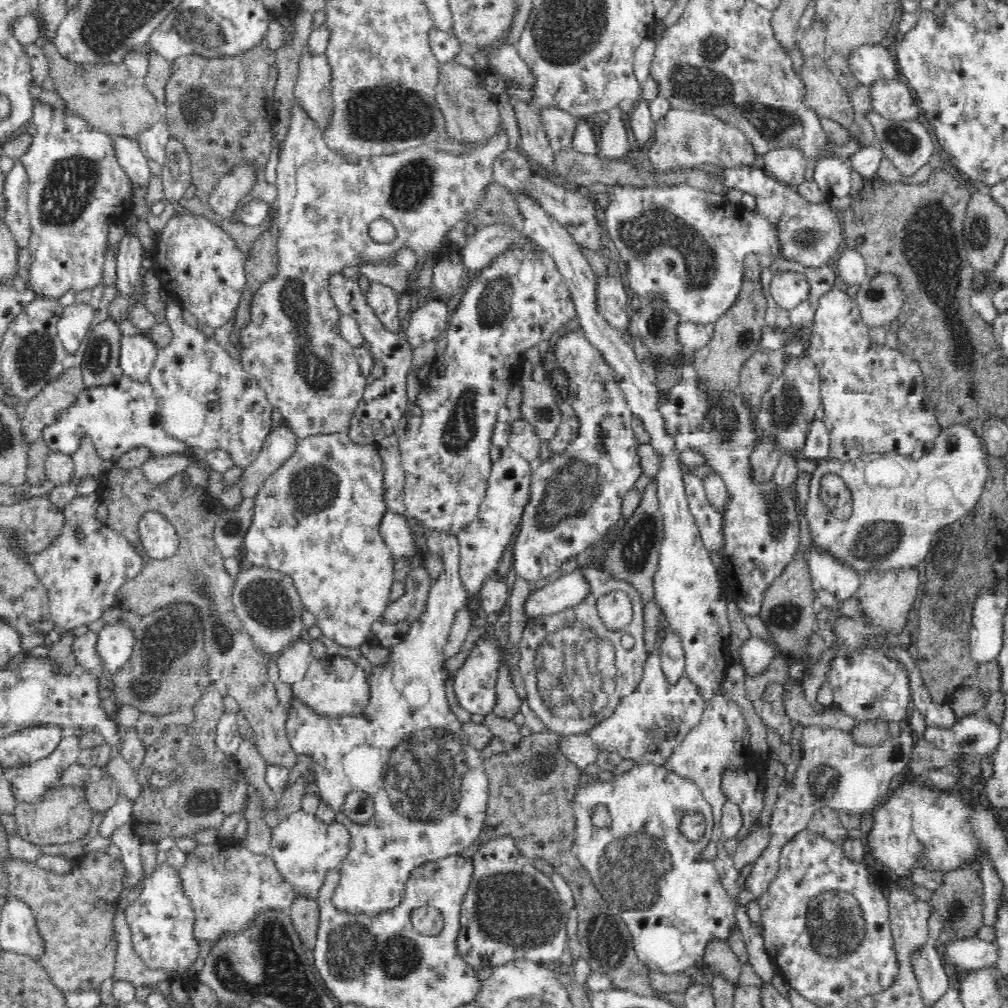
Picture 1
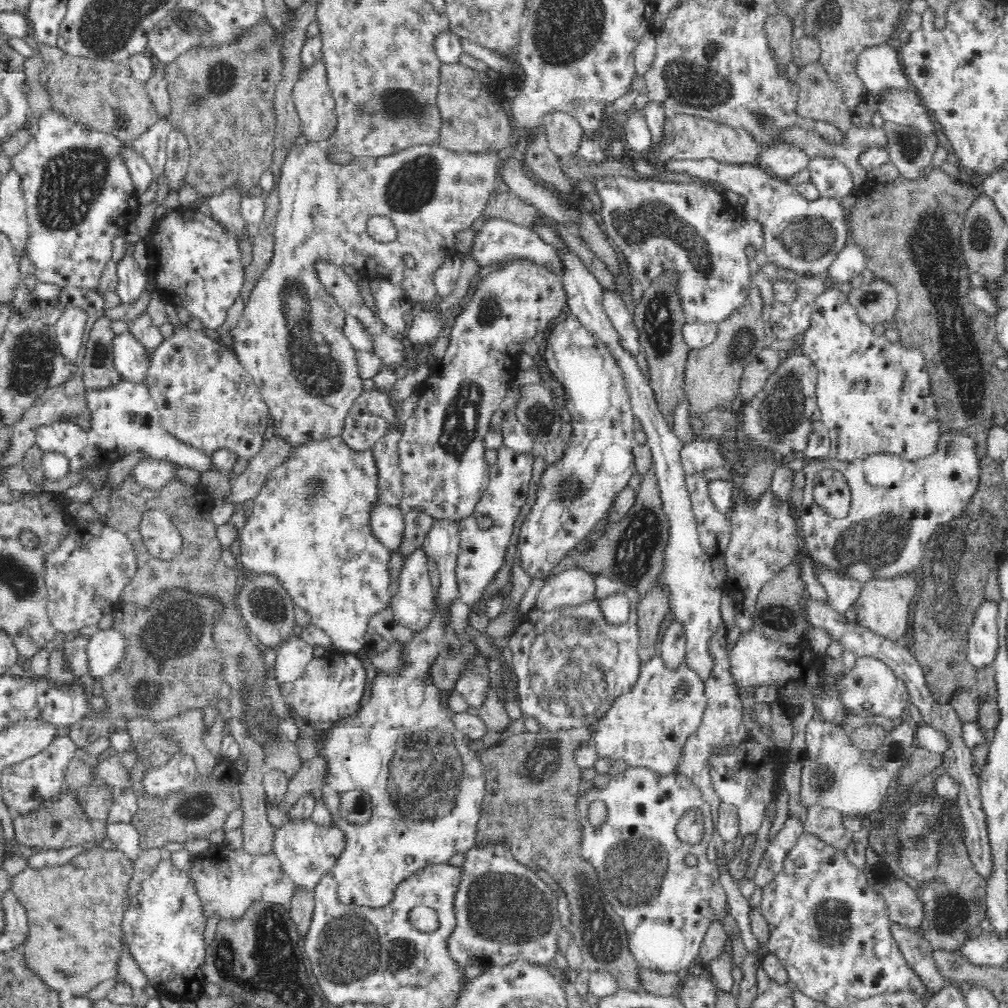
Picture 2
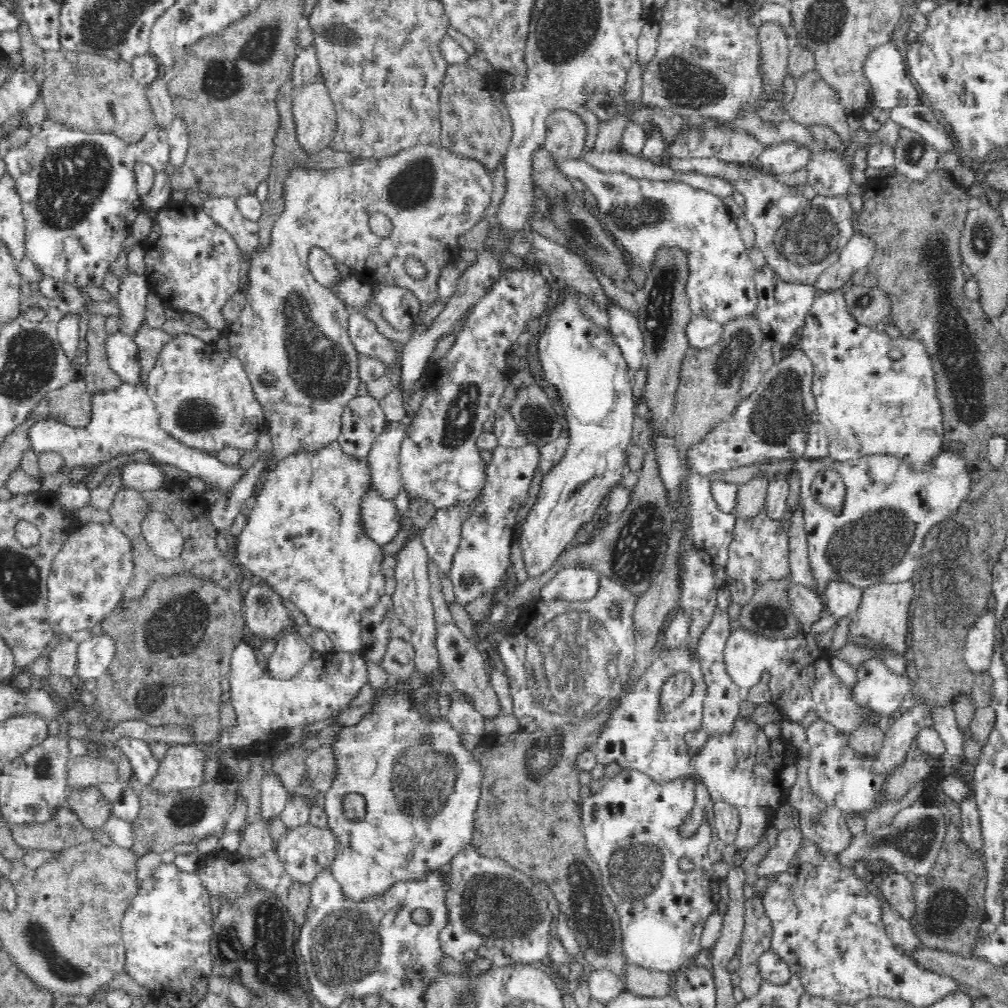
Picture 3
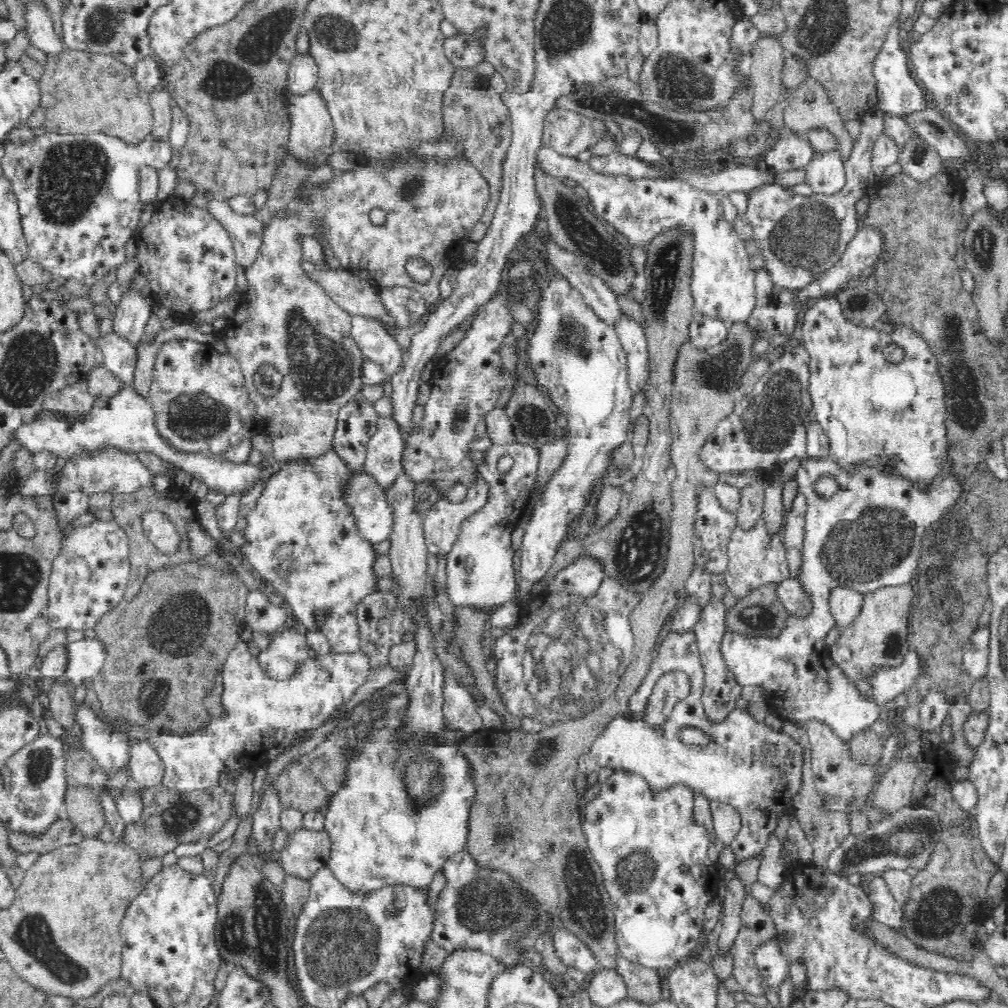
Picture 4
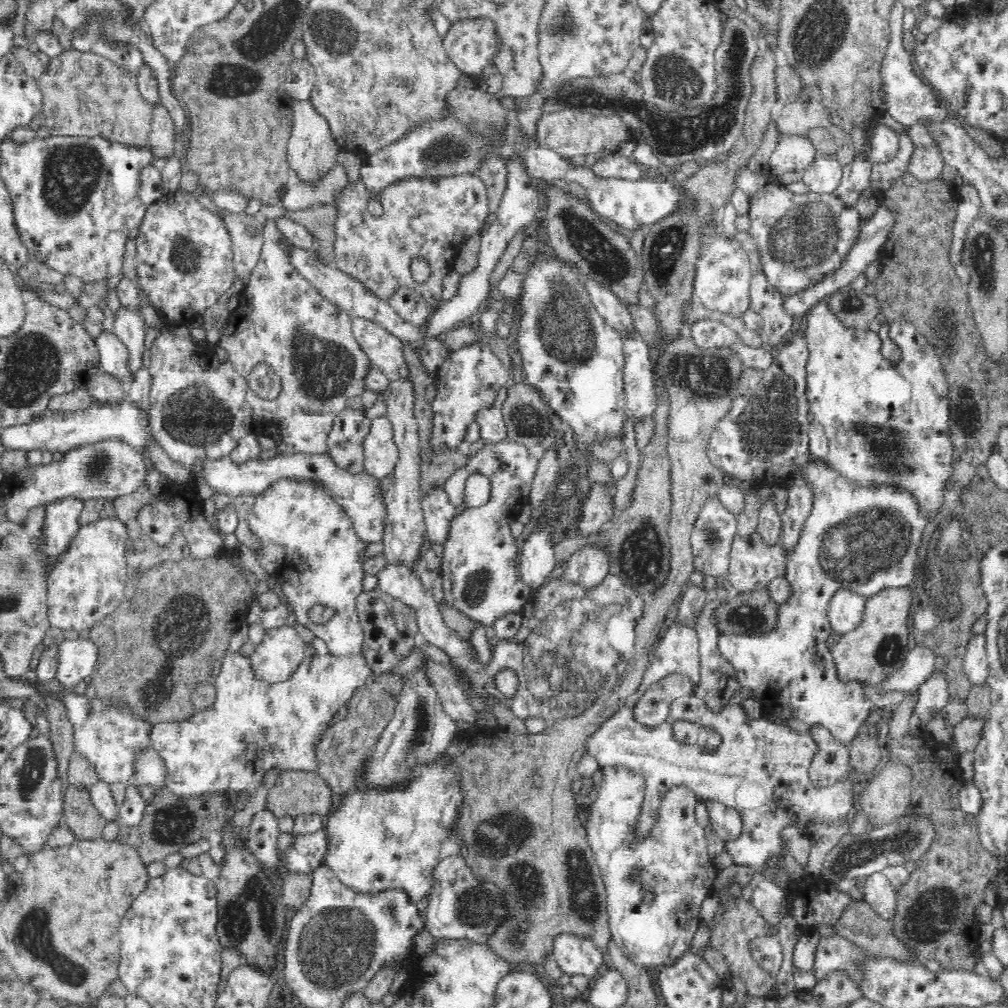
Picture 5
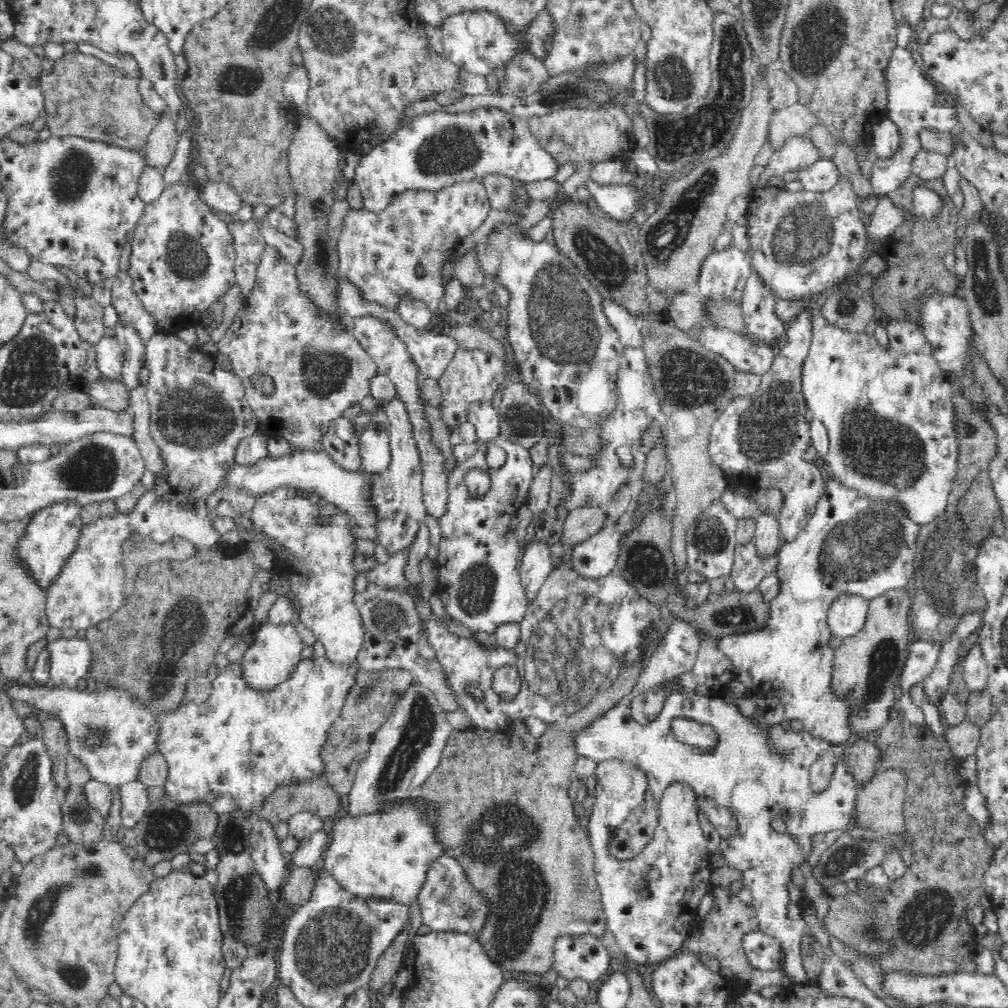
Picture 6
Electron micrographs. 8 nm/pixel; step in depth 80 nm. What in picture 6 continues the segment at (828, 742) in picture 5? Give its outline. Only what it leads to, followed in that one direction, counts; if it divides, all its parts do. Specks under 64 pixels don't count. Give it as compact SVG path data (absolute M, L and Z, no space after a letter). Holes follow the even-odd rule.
M832 743L828 753L823 753L816 762L809 767L809 781L812 792L820 794L831 789L833 785L833 768L836 761L844 761L846 750L842 744Z

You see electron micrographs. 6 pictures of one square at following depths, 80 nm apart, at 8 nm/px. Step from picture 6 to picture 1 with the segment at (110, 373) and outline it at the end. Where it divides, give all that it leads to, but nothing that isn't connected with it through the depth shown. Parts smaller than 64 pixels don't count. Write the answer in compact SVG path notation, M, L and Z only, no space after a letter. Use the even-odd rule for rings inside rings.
M123 336L119 339L119 368L124 376L147 382L157 345L142 336Z

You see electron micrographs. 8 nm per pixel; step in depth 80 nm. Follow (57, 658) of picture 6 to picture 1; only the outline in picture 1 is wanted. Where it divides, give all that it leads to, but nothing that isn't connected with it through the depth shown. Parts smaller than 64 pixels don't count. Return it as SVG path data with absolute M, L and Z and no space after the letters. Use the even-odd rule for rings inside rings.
M126 621L105 625L97 632L95 653L102 663L104 673L116 674L129 660L133 636Z

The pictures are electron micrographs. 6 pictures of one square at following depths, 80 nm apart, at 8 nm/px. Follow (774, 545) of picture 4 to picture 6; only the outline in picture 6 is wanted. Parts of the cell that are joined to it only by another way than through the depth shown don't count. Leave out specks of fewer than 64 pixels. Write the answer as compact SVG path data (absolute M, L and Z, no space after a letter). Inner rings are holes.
M749 542L736 548L734 569L730 577L736 590L750 593L757 590L758 584L767 574L775 573L776 564L778 564L776 555L760 561L754 549L754 542Z

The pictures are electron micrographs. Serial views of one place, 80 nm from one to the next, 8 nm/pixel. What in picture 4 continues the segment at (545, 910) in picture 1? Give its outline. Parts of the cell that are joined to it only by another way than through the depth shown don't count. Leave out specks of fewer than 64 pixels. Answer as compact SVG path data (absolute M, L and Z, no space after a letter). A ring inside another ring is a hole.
M464 850L452 855L441 866L446 884L433 906L432 930L429 934L441 948L446 951L456 950L458 947L481 950L486 954L498 957L509 966L520 963L515 951L507 951L506 942L515 941L521 937L529 927L530 922L537 919L530 898L525 898L521 890L504 873L492 872L476 866L472 857Z

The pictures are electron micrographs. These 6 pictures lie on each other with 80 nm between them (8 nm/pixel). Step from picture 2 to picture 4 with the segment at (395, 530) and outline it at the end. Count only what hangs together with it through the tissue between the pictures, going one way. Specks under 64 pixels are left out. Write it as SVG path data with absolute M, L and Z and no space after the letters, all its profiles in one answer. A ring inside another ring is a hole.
M366 472L350 475L345 485L341 487L341 500L347 503L348 508L351 508L350 512L354 516L358 535L363 540L368 541L372 546L388 540L392 530L392 511L386 502L385 489L374 480L374 477Z

